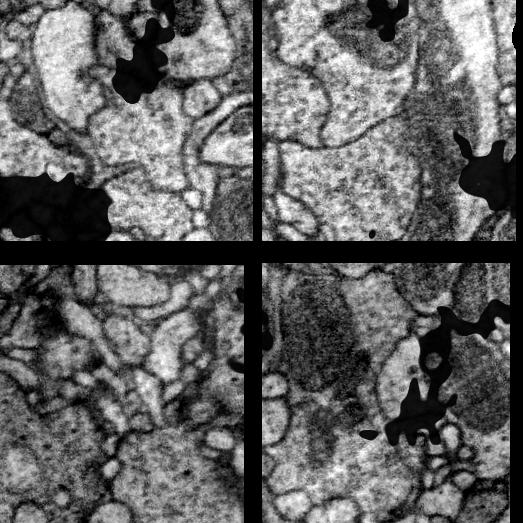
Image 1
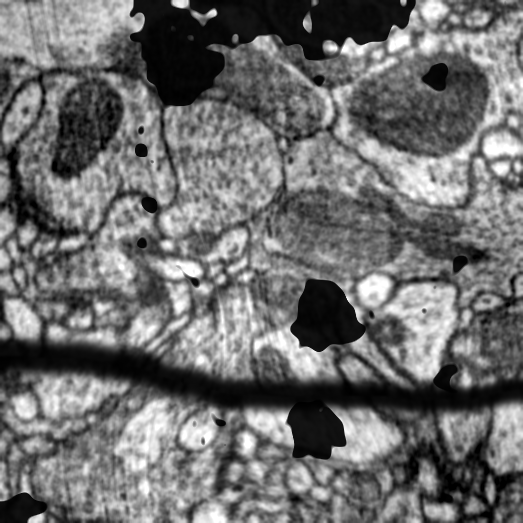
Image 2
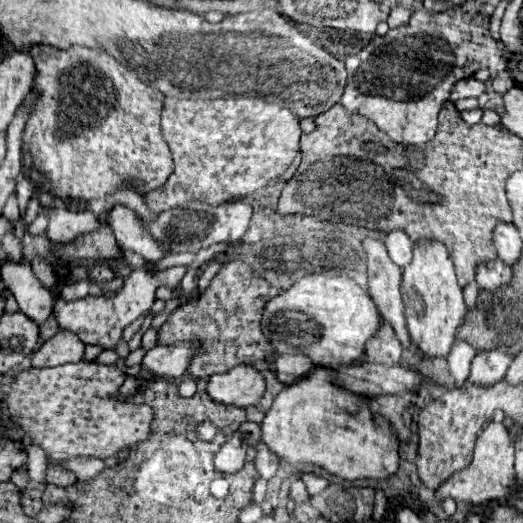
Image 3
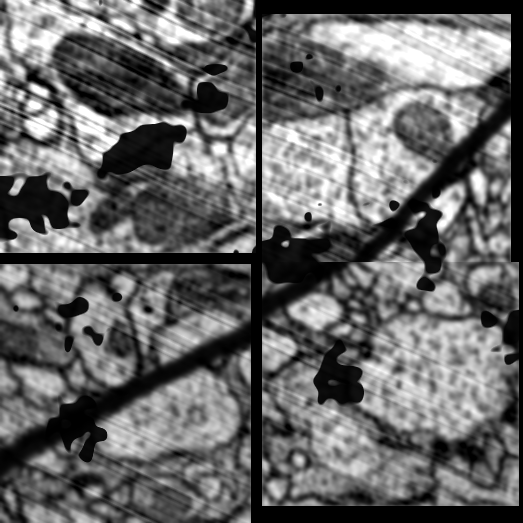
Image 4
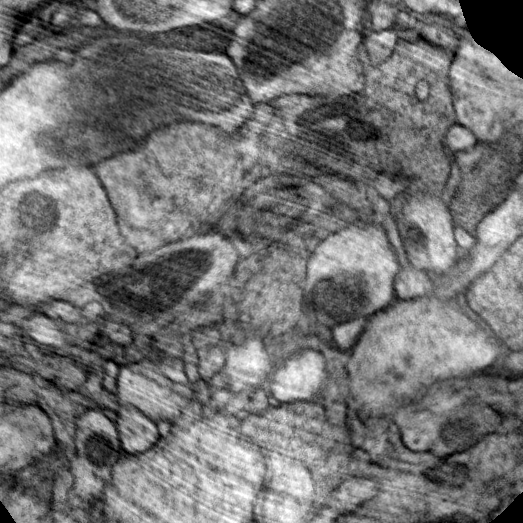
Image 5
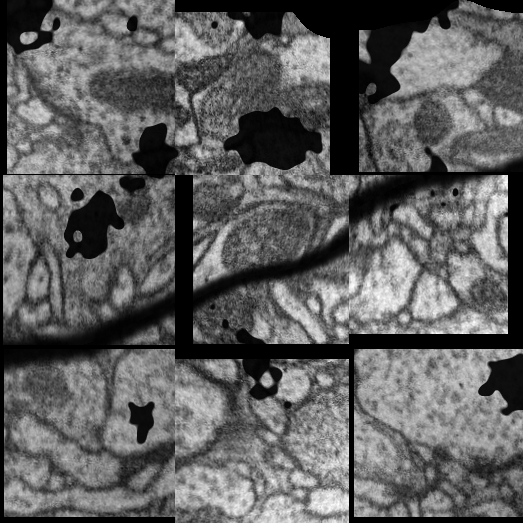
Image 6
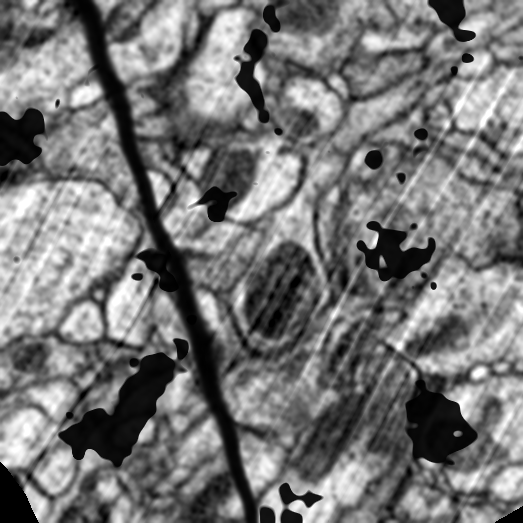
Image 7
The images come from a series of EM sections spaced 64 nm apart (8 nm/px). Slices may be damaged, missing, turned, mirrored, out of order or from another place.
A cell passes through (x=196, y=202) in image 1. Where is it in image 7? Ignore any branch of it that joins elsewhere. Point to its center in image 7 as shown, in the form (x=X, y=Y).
(x=336, y=82)

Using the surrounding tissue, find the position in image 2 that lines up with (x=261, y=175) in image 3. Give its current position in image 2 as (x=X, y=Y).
(x=251, y=199)

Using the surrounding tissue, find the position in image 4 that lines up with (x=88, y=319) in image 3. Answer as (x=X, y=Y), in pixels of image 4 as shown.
(x=415, y=269)

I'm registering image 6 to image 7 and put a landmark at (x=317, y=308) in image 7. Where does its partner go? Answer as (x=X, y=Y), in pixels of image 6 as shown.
(x=259, y=198)

